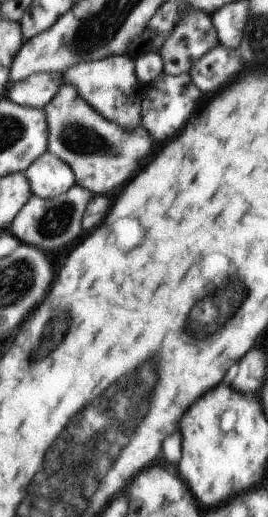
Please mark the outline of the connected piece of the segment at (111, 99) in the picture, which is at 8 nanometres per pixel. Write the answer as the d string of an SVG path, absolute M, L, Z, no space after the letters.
M128 55L109 56L95 62L79 62L67 68L63 74L63 83L73 86L77 94L101 113L109 122L119 124L121 128L135 130L142 122L141 107L146 87L135 76L135 62Z

